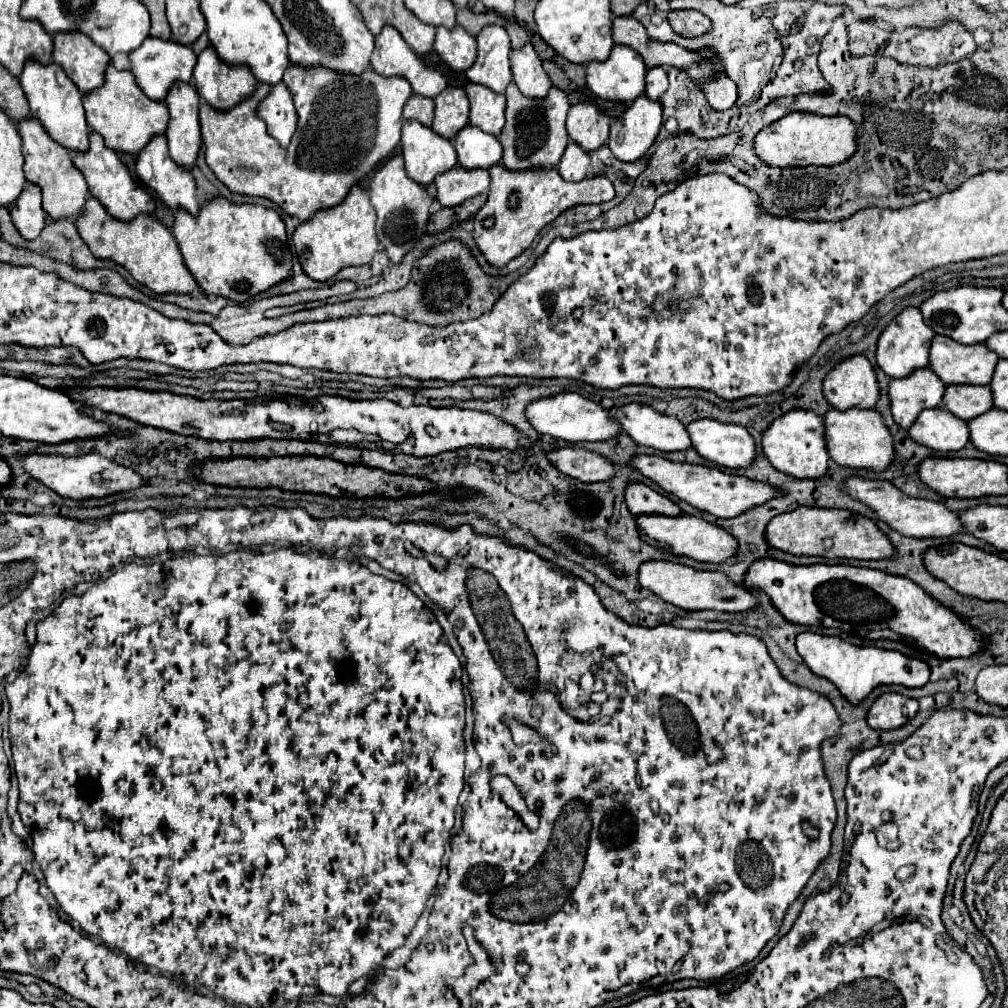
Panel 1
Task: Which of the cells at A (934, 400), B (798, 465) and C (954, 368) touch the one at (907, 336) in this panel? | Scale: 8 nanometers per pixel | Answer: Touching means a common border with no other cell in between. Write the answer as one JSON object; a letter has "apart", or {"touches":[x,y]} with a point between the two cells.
{"A":{"touches":[909,373]},"B":"apart","C":{"touches":[929,349]}}

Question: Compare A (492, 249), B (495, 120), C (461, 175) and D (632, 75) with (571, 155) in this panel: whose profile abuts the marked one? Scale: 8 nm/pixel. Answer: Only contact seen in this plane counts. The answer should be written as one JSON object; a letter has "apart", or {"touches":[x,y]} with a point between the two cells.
{"A":{"touches":[570,181]},"B":"apart","C":"apart","D":"apart"}

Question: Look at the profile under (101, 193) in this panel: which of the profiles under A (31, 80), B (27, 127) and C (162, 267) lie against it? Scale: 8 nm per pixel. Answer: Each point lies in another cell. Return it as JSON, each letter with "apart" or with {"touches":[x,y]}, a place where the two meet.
{"A":{"touches":[88,145]},"B":{"touches":[81,173]},"C":{"touches":[113,215]}}

